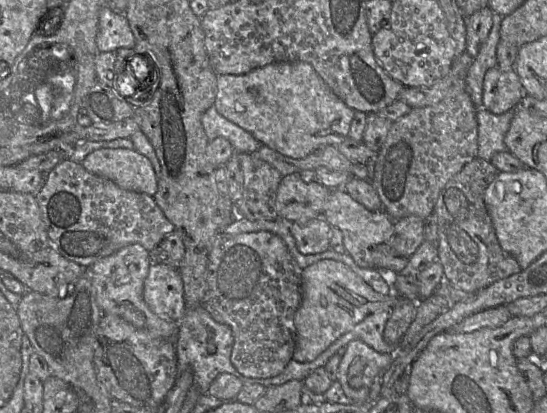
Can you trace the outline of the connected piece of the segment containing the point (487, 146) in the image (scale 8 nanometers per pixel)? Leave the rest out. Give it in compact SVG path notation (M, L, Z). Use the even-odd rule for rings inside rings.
M485 108L478 109L476 119L478 124L478 156L486 161L494 154L508 151L504 137L510 128L515 109L495 115Z

